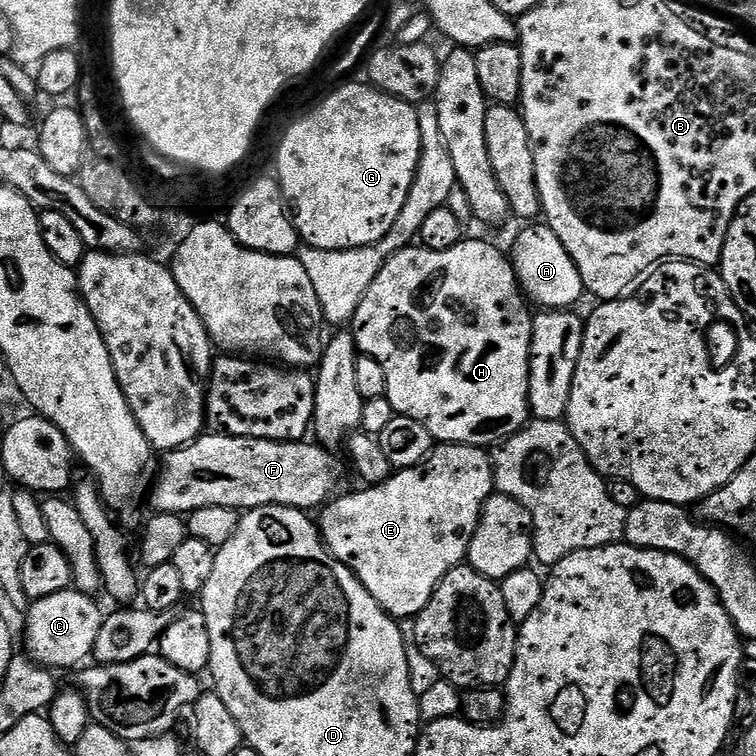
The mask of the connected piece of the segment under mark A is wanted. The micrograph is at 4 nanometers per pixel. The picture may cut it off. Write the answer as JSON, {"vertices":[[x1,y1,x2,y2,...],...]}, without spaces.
{"vertices":[[530,224,527,225,516,238,516,242,510,251,510,259,513,268,516,272,516,279,520,283,523,295,531,302,536,302,537,307,546,310,566,310,573,307,581,297,584,296,584,283,581,280,581,275,578,273,578,268,574,266,573,260,569,256,569,252,562,246,561,240,554,234,551,227,547,224]]}

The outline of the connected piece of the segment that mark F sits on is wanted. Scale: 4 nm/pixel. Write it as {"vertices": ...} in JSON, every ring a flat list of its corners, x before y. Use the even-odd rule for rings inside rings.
{"vertices":[[204,434,200,439,167,453,163,457,164,469,152,488,152,504,156,512,174,512,187,514,194,510,202,510,206,506,222,506,247,510,277,504,312,510,319,509,329,503,333,495,332,487,336,484,336,472,332,469,332,460,319,443,297,442,287,444,277,440,255,440,241,436,226,436,223,434]]}

